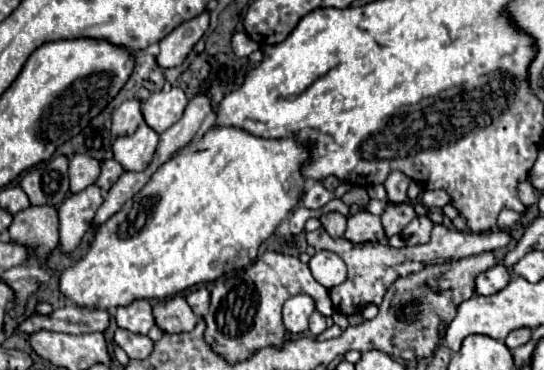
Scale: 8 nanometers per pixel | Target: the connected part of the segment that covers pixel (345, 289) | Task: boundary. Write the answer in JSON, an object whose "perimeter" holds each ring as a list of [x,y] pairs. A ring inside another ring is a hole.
{"perimeter":[[[436,223],[432,227],[432,237],[428,243],[424,245],[414,245],[414,247],[404,247],[404,249],[392,249],[390,245],[382,245],[382,243],[352,243],[344,237],[340,239],[332,239],[322,227],[306,233],[308,245],[312,245],[316,251],[328,249],[332,253],[336,253],[348,267],[348,277],[342,285],[332,287],[330,289],[330,299],[334,309],[344,315],[352,315],[358,311],[362,311],[366,305],[374,303],[380,305],[384,293],[388,291],[388,287],[398,279],[398,277],[406,277],[410,273],[418,273],[420,269],[428,267],[428,265],[436,265],[436,263],[448,263],[448,261],[456,261],[468,255],[478,255],[484,251],[494,251],[500,247],[506,247],[510,241],[510,235],[506,231],[494,229],[488,233],[472,233],[472,231],[456,231],[456,229],[448,229],[440,223]]]}

